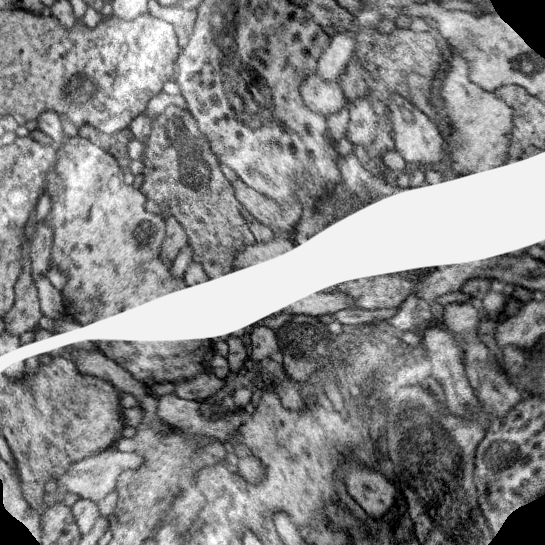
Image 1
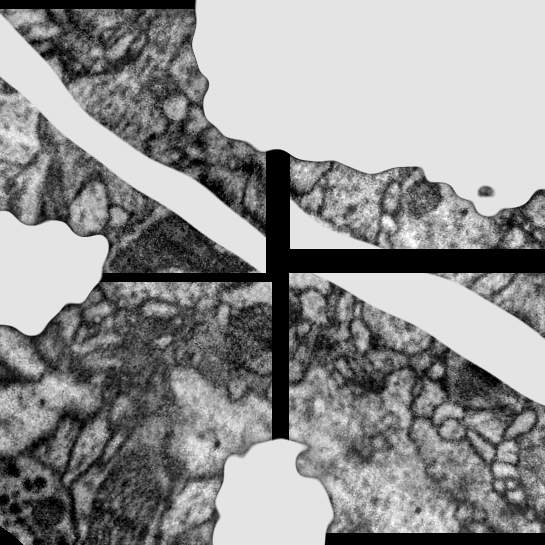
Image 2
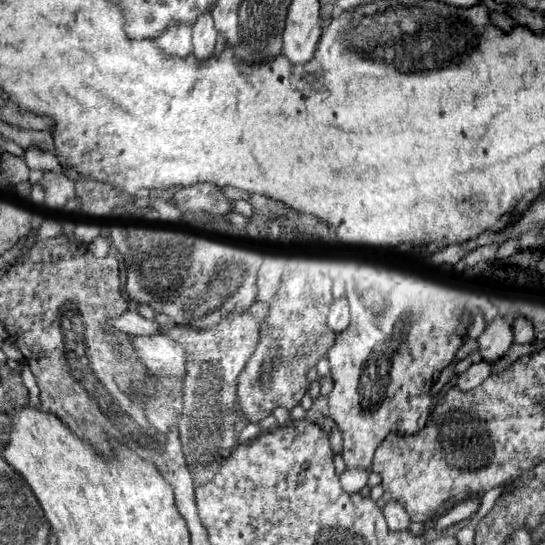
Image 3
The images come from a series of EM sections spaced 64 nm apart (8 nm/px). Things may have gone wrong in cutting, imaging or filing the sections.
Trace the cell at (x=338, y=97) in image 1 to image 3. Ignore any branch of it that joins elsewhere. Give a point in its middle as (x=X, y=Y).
(x=159, y=355)

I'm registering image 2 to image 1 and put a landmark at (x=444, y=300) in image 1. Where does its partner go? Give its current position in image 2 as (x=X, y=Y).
(x=117, y=306)

